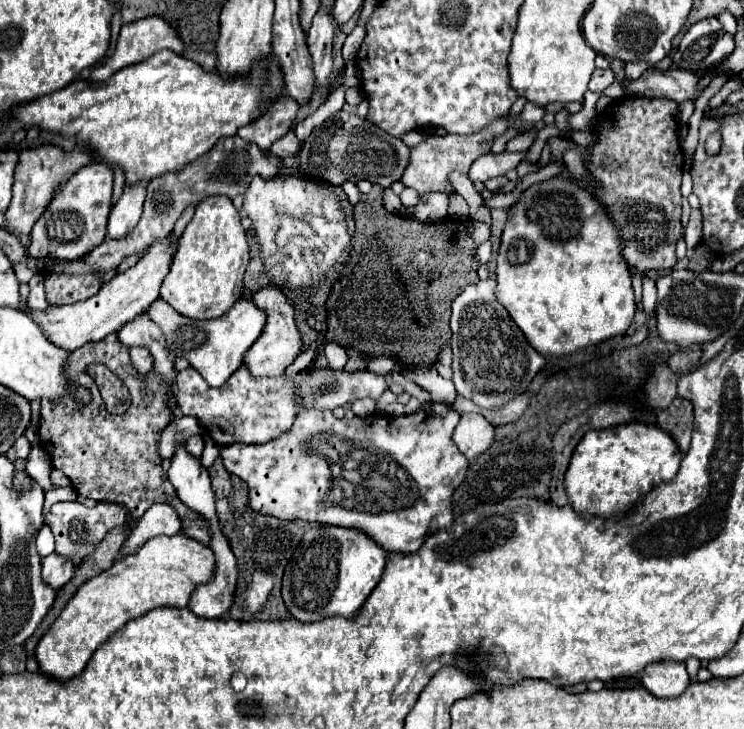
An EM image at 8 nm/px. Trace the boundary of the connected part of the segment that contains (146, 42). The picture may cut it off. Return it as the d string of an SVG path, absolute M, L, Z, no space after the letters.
M147 16L147 18L143 18L143 20L125 24L125 26L121 28L121 32L119 32L119 38L117 38L117 44L115 44L113 56L105 62L105 66L95 68L89 80L97 80L97 82L99 82L99 80L107 80L107 78L113 76L117 70L121 70L121 68L125 68L125 66L129 66L129 64L135 64L135 62L143 62L143 60L147 60L149 56L153 56L155 52L159 52L159 50L163 50L163 48L181 54L181 52L185 50L185 44L183 44L181 36L177 34L177 30L175 30L167 20L163 20L161 16Z

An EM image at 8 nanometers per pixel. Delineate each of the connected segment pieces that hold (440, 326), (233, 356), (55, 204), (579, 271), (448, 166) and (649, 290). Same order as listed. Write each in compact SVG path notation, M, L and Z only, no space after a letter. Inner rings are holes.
M373 186L369 194L359 194L359 202L353 206L357 230L351 242L351 258L327 298L325 306L329 330L315 354L323 352L327 342L335 342L341 348L357 350L367 358L389 356L399 360L403 366L431 366L437 362L441 348L451 344L451 300L465 286L479 280L479 260L475 258L477 242L469 234L469 226L463 220L423 224L401 214L389 214L381 202L381 190L381 186Z
M157 298L149 306L147 316L151 316L151 322L155 322L163 330L169 350L175 356L187 358L189 364L207 380L207 384L225 384L227 378L241 366L241 358L247 346L251 346L251 342L259 338L265 326L263 310L253 306L253 302L247 298L237 300L237 304L233 304L227 314L215 320L191 320L173 310L167 302L163 302L163 298Z
M91 162L83 168L79 168L75 174L71 174L71 178L63 186L59 186L59 190L55 190L55 198L51 198L51 202L47 204L47 210L35 222L35 226L31 230L29 254L33 258L43 256L43 258L57 258L57 260L77 260L77 258L83 258L85 254L89 254L91 250L95 250L95 246L99 246L105 238L107 216L111 210L111 192L113 192L113 172L105 164ZM61 212L65 212L65 214L69 212L73 216L73 224L81 226L81 234L73 242L51 244L51 238L47 234L47 222Z
M561 176L527 188L519 202L511 206L497 258L495 296L521 328L527 342L547 360L571 356L607 338L623 336L633 322L635 300L631 290L631 272L621 254L623 242L619 230L611 224L613 222L605 214L603 206L599 206L587 190L581 190Z
M497 118L495 122L491 122L491 126L483 128L481 132L469 134L469 136L459 136L459 134L445 134L445 136L429 136L427 142L411 148L411 164L407 166L401 182L405 186L415 188L419 194L427 194L427 192L435 192L435 190L445 190L449 186L447 176L453 170L459 172L469 172L469 166L483 154L491 152L491 146L495 142L497 136L501 136L509 126L507 118Z
M643 278L643 312L647 318L655 314L655 300L657 300L655 282L651 278Z

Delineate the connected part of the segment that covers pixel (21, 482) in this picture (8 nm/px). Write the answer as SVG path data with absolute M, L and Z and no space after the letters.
M15 472L15 476L13 476L13 486L15 486L15 490L31 490L31 486L35 484L35 480L27 474L27 472Z

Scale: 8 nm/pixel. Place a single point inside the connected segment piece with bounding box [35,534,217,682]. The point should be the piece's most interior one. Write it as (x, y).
(165, 571)

